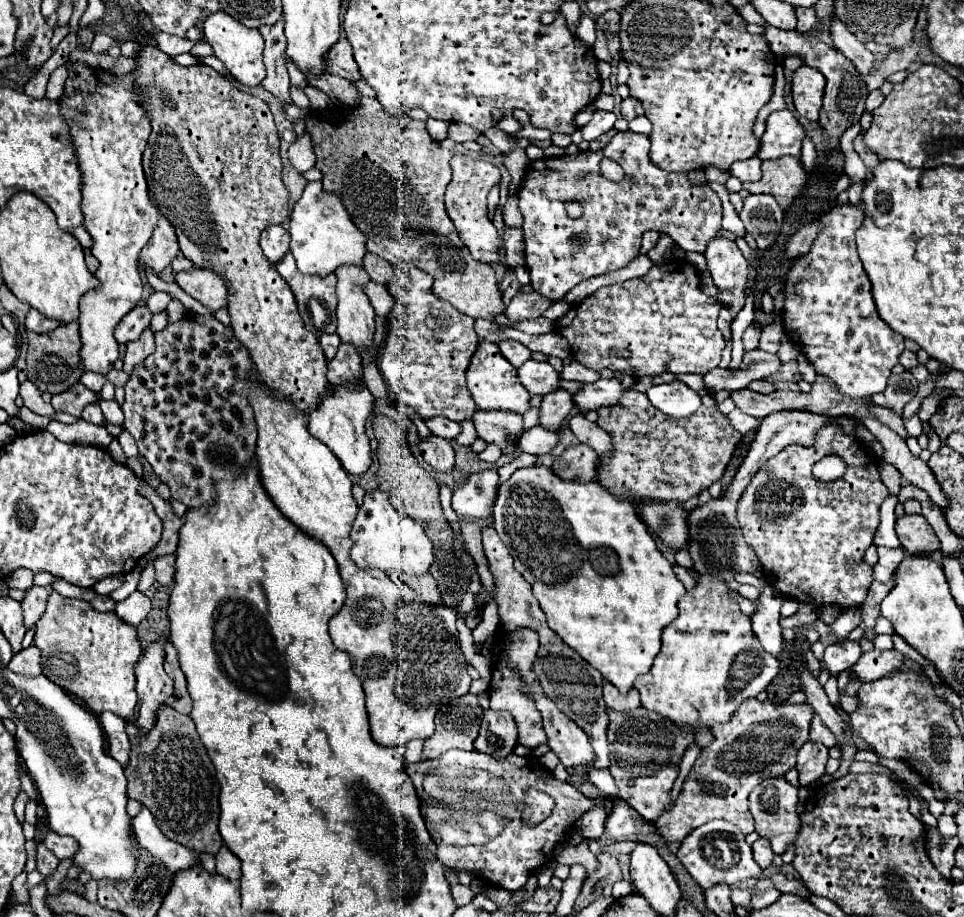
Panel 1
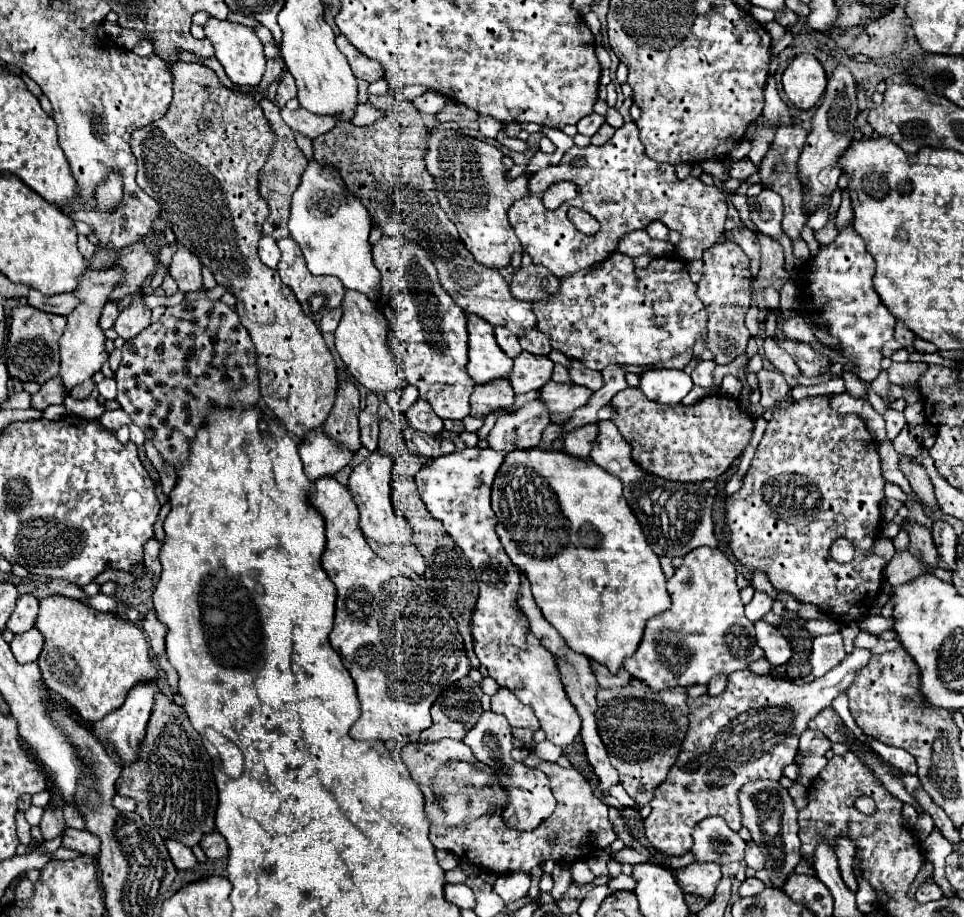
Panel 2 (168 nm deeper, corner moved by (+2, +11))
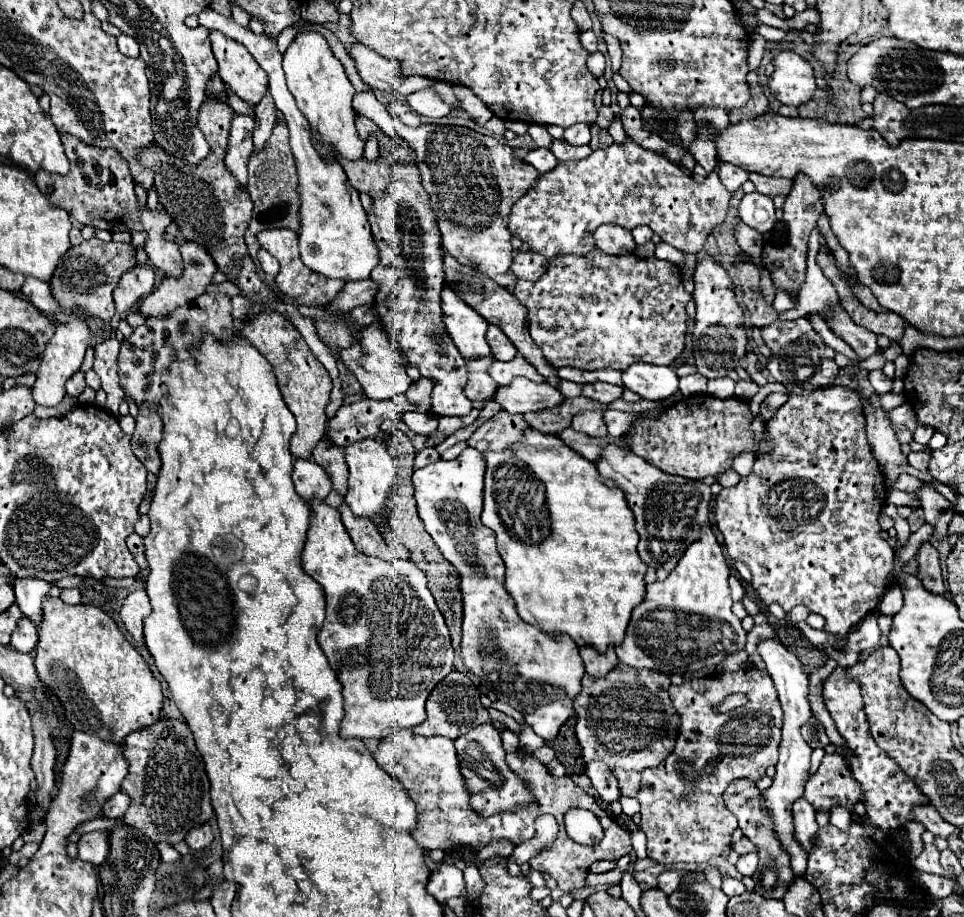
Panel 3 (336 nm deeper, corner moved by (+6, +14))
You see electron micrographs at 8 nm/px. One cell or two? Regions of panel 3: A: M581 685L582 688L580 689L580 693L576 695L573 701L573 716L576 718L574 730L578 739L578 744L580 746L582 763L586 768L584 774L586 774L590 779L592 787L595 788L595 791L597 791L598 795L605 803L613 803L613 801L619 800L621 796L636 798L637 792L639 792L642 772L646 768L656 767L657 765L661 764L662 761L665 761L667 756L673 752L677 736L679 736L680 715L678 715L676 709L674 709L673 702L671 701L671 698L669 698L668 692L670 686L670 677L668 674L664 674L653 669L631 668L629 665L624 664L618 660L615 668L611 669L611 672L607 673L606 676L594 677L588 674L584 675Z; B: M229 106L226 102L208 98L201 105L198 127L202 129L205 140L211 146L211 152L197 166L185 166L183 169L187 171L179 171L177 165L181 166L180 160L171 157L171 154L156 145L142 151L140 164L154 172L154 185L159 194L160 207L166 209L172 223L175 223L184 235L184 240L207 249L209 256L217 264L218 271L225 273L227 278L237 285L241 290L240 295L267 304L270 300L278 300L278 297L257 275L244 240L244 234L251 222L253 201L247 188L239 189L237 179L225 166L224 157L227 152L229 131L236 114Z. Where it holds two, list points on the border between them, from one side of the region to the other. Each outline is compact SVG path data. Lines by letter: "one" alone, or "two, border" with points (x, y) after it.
A: two, border (585, 767), (591, 760), (602, 760), (610, 768), (621, 795)
B: one

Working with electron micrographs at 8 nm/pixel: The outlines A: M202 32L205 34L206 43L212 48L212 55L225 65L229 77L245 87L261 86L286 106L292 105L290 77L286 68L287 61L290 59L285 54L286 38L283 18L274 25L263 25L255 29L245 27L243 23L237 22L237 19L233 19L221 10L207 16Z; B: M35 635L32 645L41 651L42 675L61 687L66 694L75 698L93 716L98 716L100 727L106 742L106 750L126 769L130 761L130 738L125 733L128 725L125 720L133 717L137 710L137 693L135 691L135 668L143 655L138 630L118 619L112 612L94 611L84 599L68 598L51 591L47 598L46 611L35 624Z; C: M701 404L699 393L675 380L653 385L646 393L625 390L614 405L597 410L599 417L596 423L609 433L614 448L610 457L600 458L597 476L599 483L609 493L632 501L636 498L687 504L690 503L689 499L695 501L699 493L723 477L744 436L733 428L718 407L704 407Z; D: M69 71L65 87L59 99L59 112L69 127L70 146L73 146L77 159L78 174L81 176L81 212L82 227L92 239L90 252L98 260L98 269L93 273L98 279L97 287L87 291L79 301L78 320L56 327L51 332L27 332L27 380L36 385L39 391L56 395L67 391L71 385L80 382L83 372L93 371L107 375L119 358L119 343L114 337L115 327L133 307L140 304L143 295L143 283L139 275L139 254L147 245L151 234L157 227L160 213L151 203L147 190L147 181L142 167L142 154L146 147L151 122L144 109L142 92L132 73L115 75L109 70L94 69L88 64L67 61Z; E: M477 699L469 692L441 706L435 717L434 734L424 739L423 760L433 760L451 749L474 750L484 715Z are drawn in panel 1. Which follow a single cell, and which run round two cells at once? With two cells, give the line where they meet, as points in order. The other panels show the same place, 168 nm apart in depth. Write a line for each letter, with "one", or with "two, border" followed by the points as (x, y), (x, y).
A: two, border (258, 29), (263, 40), (262, 58), (266, 73), (259, 83), (260, 85)
B: two, border (97, 715), (101, 712), (109, 711), (124, 720)
C: two, border (646, 393), (651, 403), (671, 417), (686, 416), (702, 406)
D: two, border (78, 320), (79, 358), (82, 372)
E: one

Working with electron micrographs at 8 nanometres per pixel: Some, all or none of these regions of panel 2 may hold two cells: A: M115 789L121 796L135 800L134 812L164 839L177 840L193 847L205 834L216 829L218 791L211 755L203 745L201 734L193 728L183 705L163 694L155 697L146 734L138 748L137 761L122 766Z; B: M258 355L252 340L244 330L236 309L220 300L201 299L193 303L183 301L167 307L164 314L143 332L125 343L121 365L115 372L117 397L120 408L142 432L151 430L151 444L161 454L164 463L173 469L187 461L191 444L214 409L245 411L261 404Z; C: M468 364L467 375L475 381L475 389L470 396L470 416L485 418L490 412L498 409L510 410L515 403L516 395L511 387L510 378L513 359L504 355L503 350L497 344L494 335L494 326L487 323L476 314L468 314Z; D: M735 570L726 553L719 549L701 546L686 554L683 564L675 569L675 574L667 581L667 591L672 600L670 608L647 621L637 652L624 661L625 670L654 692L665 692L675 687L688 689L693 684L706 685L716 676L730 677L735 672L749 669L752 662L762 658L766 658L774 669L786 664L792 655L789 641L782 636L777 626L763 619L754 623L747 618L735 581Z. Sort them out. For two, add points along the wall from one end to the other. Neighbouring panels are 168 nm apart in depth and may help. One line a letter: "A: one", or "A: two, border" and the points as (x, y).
A: one
B: one
C: two, border (509, 381), (502, 378), (476, 385)
D: two, border (754, 623), (754, 637), (762, 649), (764, 657)

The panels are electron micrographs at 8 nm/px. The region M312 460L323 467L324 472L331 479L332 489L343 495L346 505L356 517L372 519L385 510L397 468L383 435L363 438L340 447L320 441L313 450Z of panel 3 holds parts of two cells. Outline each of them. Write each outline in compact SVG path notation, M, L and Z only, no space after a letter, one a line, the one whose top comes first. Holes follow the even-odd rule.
M385 437L363 438L342 446L348 467L348 491L344 501L356 517L374 518L385 510L389 492L394 485L396 463L388 451Z
M320 441L313 450L312 460L323 467L324 472L329 475L332 489L345 497L348 491L348 467L342 446L334 447Z

